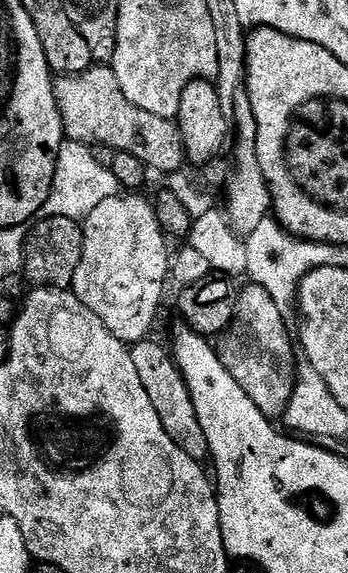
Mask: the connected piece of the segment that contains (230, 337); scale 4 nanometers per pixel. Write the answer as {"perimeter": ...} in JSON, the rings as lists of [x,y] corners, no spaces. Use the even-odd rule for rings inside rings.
{"perimeter":[[[252,284],[246,287],[237,295],[233,324],[220,339],[221,346],[219,342],[216,351],[223,368],[227,368],[227,372],[235,376],[239,388],[243,388],[243,392],[255,400],[255,408],[259,408],[259,412],[270,420],[277,420],[284,415],[297,383],[299,361],[295,338],[289,335],[289,326],[285,323],[286,311],[281,310],[275,300],[271,300],[267,288]]]}

